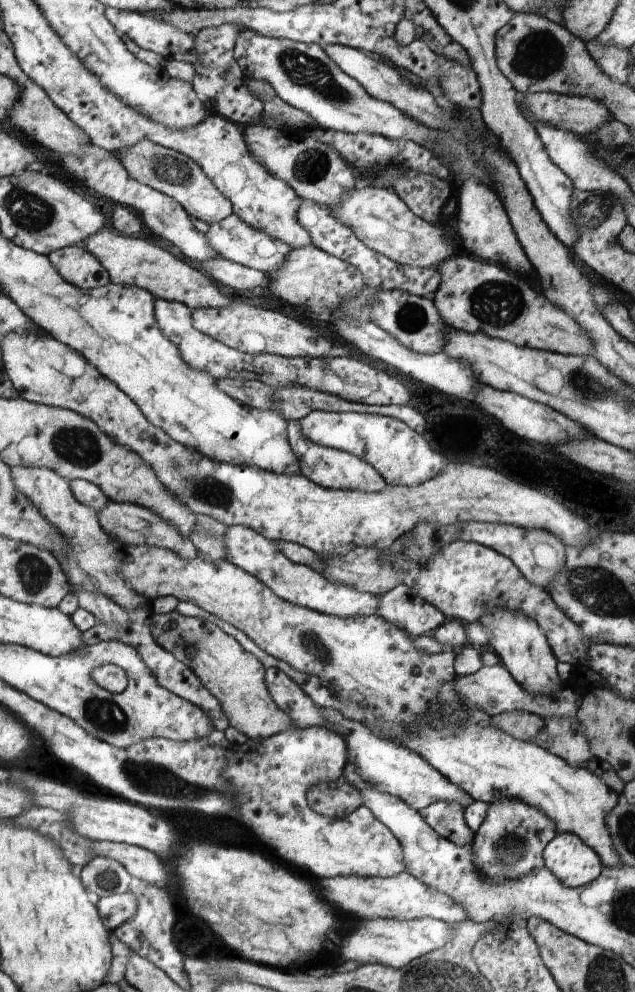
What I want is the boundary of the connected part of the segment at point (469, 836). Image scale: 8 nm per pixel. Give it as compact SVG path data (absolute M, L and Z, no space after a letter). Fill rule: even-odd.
M436 802L428 805L421 813L440 836L460 846L473 842L473 830L464 820L465 809L458 802Z

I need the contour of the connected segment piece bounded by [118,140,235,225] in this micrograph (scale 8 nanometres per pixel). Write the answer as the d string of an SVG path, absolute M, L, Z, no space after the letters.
M142 140L142 142L132 144L128 150L122 148L118 154L120 154L119 161L132 177L143 185L151 186L158 192L179 201L194 220L200 219L212 225L227 219L235 212L232 201L220 192L215 181L204 172L203 168L200 168L199 164L196 164L195 160L184 153L154 144L151 140Z

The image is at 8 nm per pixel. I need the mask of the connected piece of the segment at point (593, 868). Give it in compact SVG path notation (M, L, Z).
M557 833L543 851L550 872L570 888L592 883L603 872L600 855L581 837L572 833Z

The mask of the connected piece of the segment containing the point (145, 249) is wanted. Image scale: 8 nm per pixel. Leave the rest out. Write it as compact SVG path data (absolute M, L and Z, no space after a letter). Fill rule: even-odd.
M102 228L100 232L88 236L79 244L103 263L103 267L110 273L111 282L117 285L147 289L156 299L162 298L173 303L185 304L193 310L222 308L232 302L202 270L198 272L196 266L184 264L180 258L174 258L168 250L154 246L144 238L130 238L112 228Z

